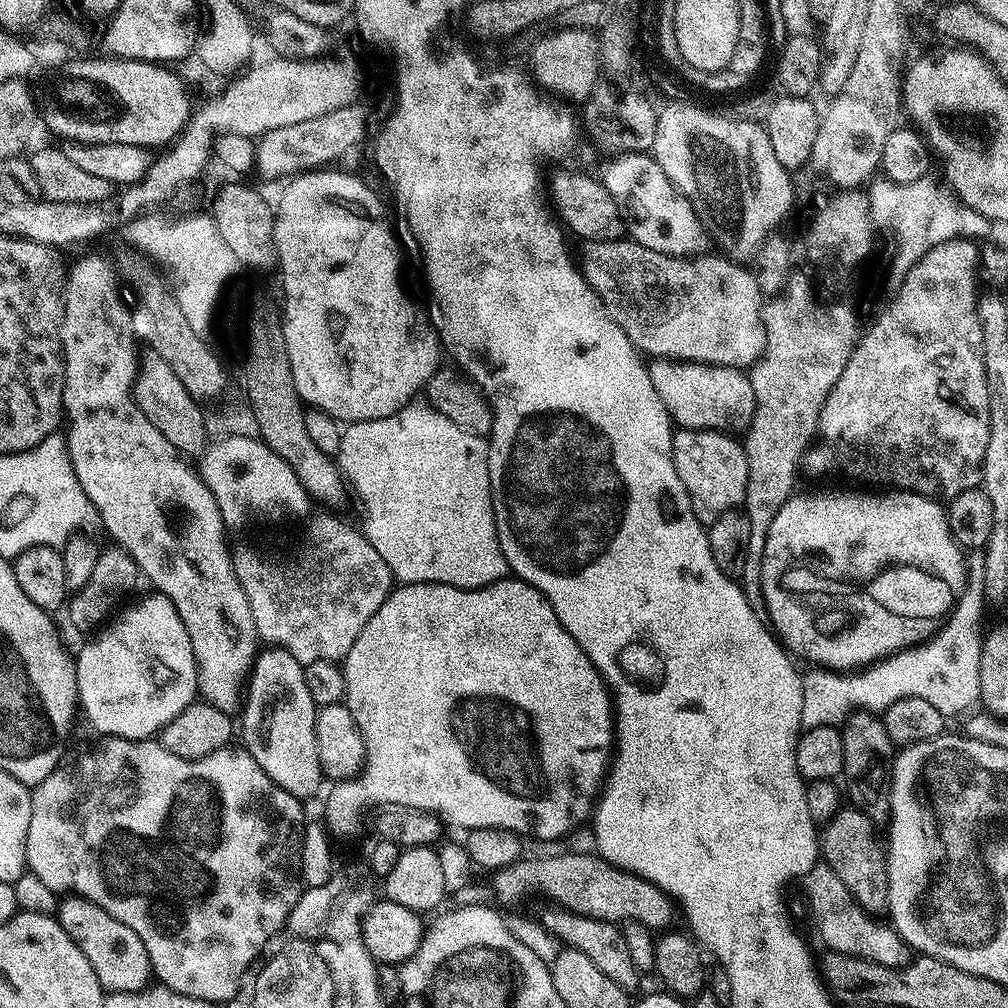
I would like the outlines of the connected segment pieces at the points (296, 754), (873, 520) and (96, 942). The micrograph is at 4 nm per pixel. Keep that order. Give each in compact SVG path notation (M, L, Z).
M268 646L257 655L246 681L238 732L244 735L243 747L266 770L266 774L302 802L320 788L325 774L318 762L316 714L318 706L306 690L304 665L283 648Z
M899 490L860 491L864 492L797 491L784 503L782 510L778 510L774 522L770 522L770 530L766 534L766 550L762 554L762 594L766 598L768 620L775 635L793 657L801 656L802 659L809 660L809 665L829 670L859 670L893 652L923 644L944 623L966 587L965 553L950 534L945 509L941 505L939 508L936 505L939 503L933 497Z
M75 894L65 895L57 903L54 915L62 930L70 934L74 946L86 954L86 962L90 962L90 970L98 974L98 982L104 987L105 993L137 992L149 987L153 975L152 963L148 961L144 943L138 934L134 934L134 930L130 930L130 926L122 926L122 922L106 914L102 906Z

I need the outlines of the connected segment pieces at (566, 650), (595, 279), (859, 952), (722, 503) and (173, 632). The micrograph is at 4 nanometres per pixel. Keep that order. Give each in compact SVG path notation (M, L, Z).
M505 578L495 580L494 583L488 584L485 588L455 588L449 584L400 584L393 587L391 594L386 598L386 602L382 602L382 606L378 606L378 614L374 614L374 618L370 618L370 622L366 622L366 626L362 626L362 634L358 634L358 638L354 638L354 646L350 646L348 655L342 661L342 667L346 678L343 703L348 705L350 714L354 714L354 722L358 722L358 730L362 734L366 746L366 758L364 759L364 771L355 780L339 781L333 787L336 789L328 796L328 820L326 819L326 824L335 835L337 832L338 835L344 836L347 832L354 831L360 824L360 810L366 804L372 804L371 806L381 804L410 806L423 812L432 812L433 815L440 817L441 821L448 826L453 824L456 828L464 828L463 830L505 828L515 832L521 838L533 836L536 840L560 840L567 832L574 831L579 824L587 825L589 823L590 817L598 804L598 797L606 784L606 777L610 772L610 761L614 756L614 696L607 681L600 675L600 671L592 665L590 658L582 650L582 646L578 646L578 642L574 642L574 638L566 630L566 626L562 626L562 622L558 622L558 614L554 614L550 602L537 588L530 586L525 580Z
M631 238L588 242L583 247L582 271L588 285L600 295L607 315L622 326L630 342L645 357L748 370L767 353L766 297L758 286L755 271L748 269L747 272L743 263L730 260L723 254L696 254L691 258L670 256L647 249Z
M817 863L815 868L808 871L803 884L808 890L812 908L820 922L820 936L824 939L825 949L842 952L847 956L862 956L865 960L873 960L887 968L905 968L910 963L907 942L900 937L891 923L884 921L883 924L880 918L861 906L846 888L842 878L838 878L838 874L834 874L834 870L827 864Z
M680 428L672 433L672 457L678 478L682 478L682 486L686 486L692 499L694 514L705 526L743 505L748 486L748 459L739 439L727 432Z
M159 594L151 595L142 597L125 612L117 611L91 637L93 640L82 645L80 653L75 653L78 704L82 716L84 712L85 718L101 732L101 737L118 740L155 737L197 699L196 659L190 646L190 634L186 634L186 626L182 626L174 602Z

